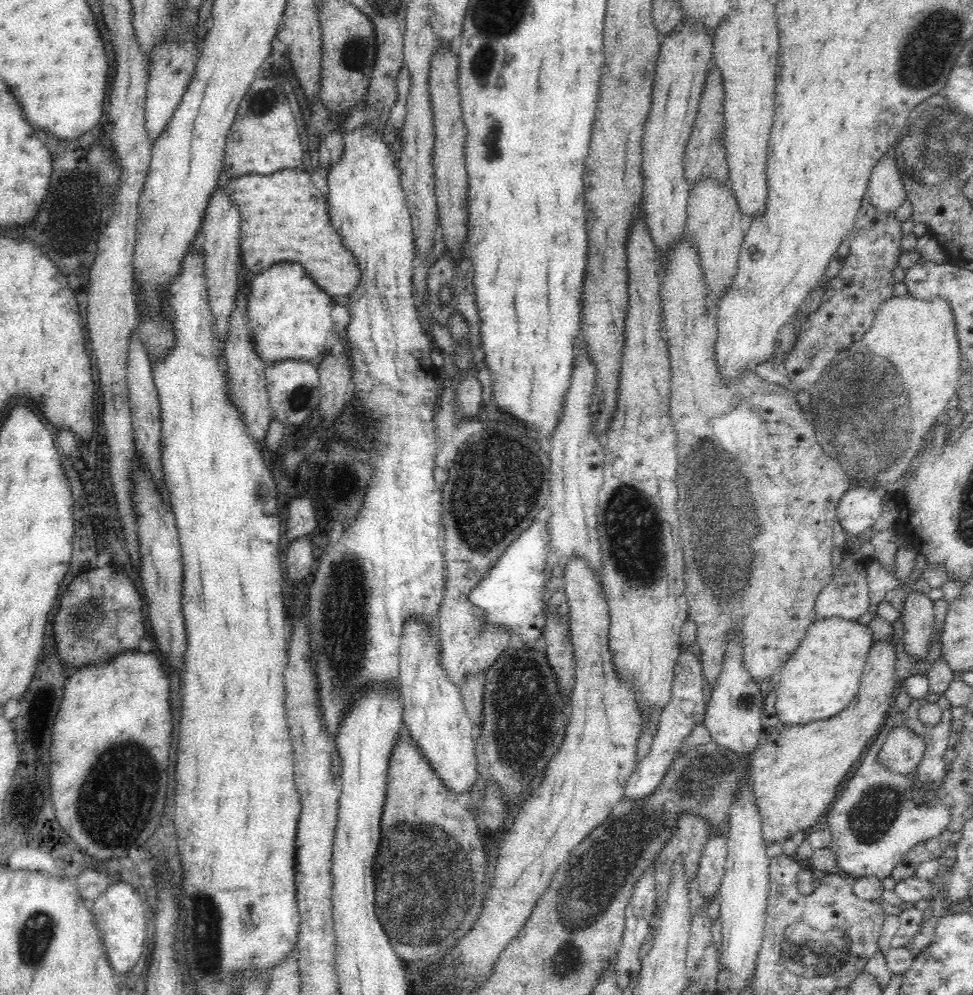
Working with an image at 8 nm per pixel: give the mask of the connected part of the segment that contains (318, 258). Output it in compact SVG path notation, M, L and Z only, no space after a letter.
M280 170L274 172L274 174L261 175L261 174L245 174L228 181L225 192L229 196L229 199L238 206L240 210L240 218L242 224L242 236L240 236L240 252L242 252L240 265L241 273L248 280L249 278L257 275L259 272L266 268L270 268L272 264L278 264L278 262L298 262L298 264L304 267L305 273L326 293L331 297L333 296L349 296L351 292L356 288L357 282L359 281L359 270L356 261L353 260L352 254L344 248L340 235L336 232L336 229L332 226L331 218L328 210L326 210L326 200L324 196L318 192L318 188L312 184L312 178L308 172L304 170Z

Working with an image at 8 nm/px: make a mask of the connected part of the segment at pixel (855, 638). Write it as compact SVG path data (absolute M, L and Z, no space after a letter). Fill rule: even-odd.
M840 617L817 618L800 646L776 674L776 715L784 725L799 725L836 716L859 690L864 664L873 646L872 629Z

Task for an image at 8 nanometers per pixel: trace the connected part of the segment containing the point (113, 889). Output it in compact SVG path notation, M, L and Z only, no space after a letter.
M120 882L110 885L95 900L94 908L91 909L93 923L99 930L99 935L104 945L104 952L112 970L119 979L130 978L130 972L142 952L144 952L144 928L146 928L146 916L144 906L133 885Z

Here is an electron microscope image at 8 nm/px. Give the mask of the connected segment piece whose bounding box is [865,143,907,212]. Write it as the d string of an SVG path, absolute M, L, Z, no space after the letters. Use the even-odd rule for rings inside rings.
M894 143L878 164L869 178L866 196L870 203L880 211L895 212L907 197L904 183L900 177L899 160L896 159L897 146Z

